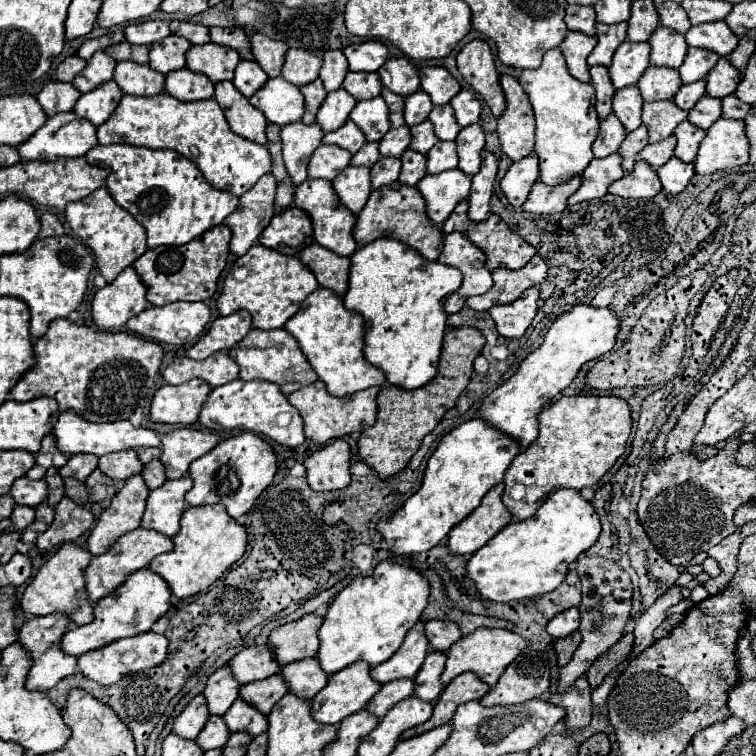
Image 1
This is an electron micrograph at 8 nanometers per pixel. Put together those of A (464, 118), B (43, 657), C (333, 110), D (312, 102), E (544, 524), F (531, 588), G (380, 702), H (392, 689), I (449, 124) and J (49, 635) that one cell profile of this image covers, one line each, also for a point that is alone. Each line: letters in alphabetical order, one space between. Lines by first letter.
A
B J
C
D
E F
G H
I

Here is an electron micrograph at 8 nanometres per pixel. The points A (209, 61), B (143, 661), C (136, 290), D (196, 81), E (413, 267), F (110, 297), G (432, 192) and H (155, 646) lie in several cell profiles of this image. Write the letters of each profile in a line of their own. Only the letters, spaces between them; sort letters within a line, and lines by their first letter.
A
B H
C F
D
E
G

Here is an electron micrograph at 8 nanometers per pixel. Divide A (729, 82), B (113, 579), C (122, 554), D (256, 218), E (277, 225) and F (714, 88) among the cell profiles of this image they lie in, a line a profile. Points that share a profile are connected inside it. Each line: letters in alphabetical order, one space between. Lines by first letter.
A F
B C
D
E

